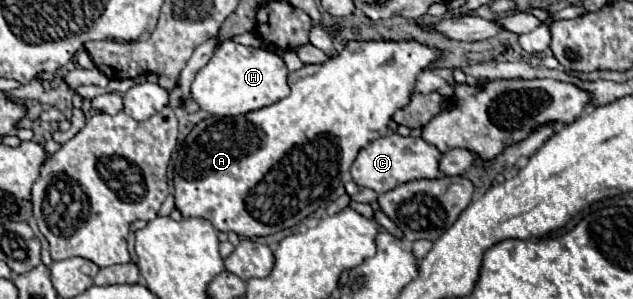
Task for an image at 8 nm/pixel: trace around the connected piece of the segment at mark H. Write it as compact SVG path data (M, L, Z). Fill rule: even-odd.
M223 41L211 61L195 75L191 85L191 97L199 107L211 115L245 115L249 111L273 105L289 95L287 67L283 59L265 49L251 49L235 41Z

